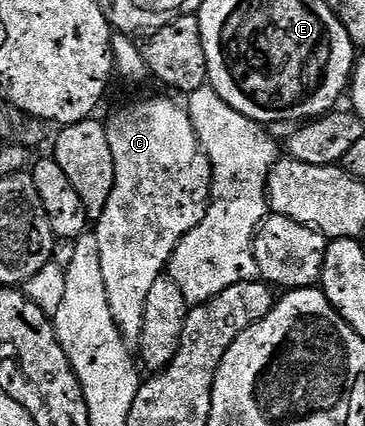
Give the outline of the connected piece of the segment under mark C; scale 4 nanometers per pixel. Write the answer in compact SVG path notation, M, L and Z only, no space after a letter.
M140 100L137 104L128 104L125 108L118 109L109 120L106 120L106 127L110 138L110 154L114 154L114 190L110 190L110 202L106 202L106 210L102 210L102 218L95 221L94 239L102 262L102 282L106 282L106 298L110 302L110 314L114 316L114 322L125 341L129 345L136 346L139 345L144 325L146 298L154 282L158 282L165 275L170 258L180 239L190 230L194 230L194 226L198 226L202 218L206 218L208 201L212 198L212 168L201 153L200 140L196 136L187 111L181 105L179 108L172 100Z

